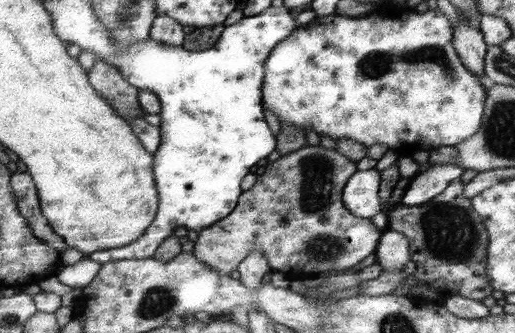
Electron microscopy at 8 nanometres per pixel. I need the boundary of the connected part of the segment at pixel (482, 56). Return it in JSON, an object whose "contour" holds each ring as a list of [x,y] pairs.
{"contour":[[[460,18],[454,31],[456,32],[456,49],[460,53],[460,59],[465,68],[478,76],[487,89],[490,82],[486,78],[484,68],[488,46],[485,44],[483,33],[480,29],[473,29],[466,18]]]}

